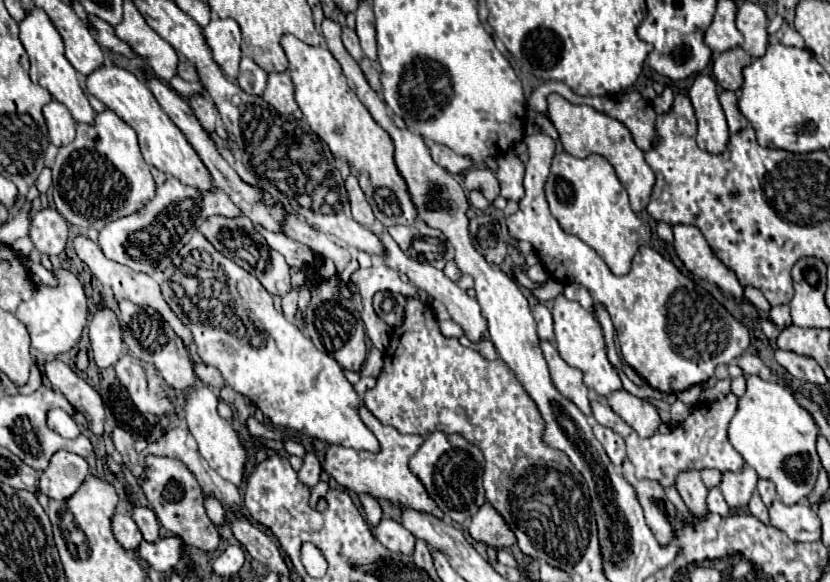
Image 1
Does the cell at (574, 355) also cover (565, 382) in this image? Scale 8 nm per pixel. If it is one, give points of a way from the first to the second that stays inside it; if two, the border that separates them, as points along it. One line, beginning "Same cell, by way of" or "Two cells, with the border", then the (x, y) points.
Two cells, with the border (554, 343), (560, 356), (570, 366), (581, 370), (581, 373), (584, 375), (584, 384), (591, 393)

